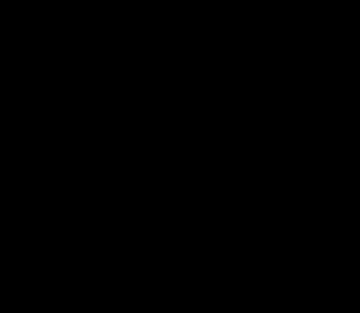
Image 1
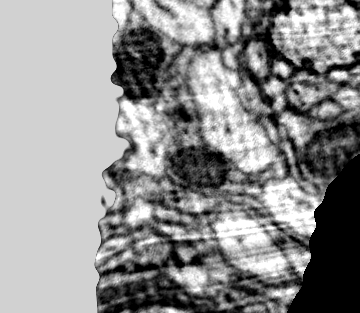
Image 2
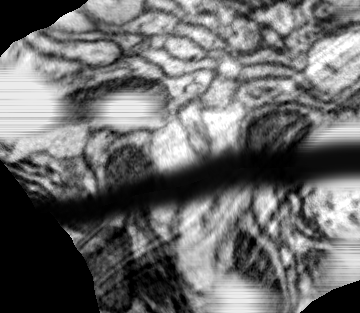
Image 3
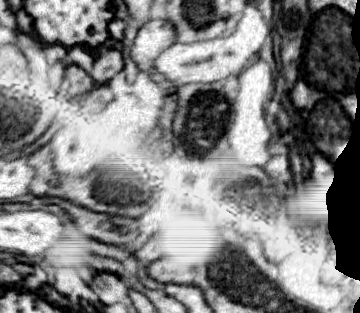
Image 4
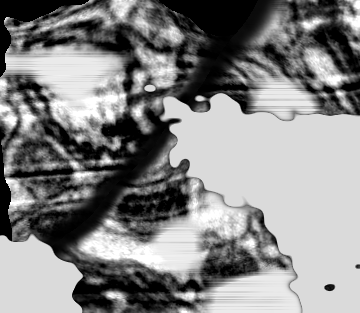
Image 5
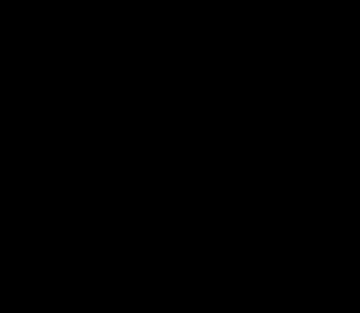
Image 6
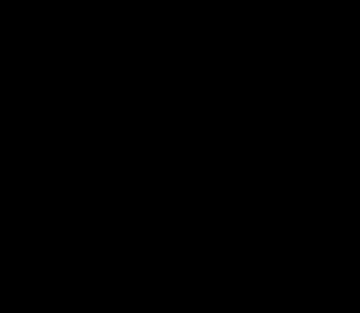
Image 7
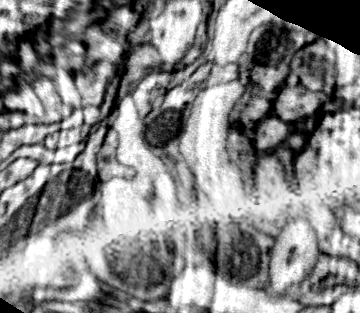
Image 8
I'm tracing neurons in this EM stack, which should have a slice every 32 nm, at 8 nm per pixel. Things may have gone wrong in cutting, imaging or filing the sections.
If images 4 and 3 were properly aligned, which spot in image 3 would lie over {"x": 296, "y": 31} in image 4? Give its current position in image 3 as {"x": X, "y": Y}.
{"x": 143, "y": 269}

